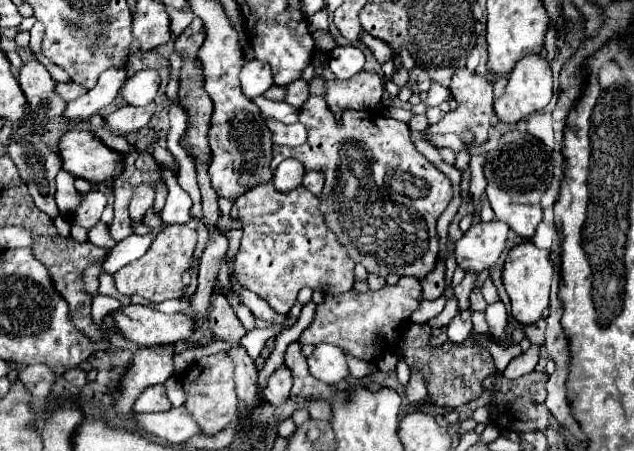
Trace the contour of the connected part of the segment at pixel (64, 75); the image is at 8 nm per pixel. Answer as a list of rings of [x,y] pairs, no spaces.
[[[35,55],[35,57],[39,62],[43,63],[47,67],[48,71],[57,82],[66,83],[71,81],[71,78],[69,77],[67,72],[65,72],[59,66],[51,63],[45,56]]]

